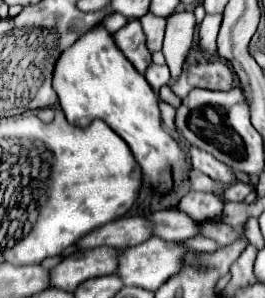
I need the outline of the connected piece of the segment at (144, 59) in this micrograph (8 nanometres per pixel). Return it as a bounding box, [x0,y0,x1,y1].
[115,21,151,73]

